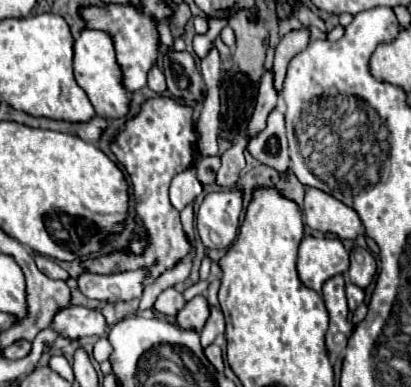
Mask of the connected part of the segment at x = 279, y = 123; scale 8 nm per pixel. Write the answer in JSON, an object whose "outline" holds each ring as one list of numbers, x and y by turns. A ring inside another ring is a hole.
{"outline":[[275,109,269,115,267,127,255,139,251,139,247,149,261,163,269,165,271,169,279,171,281,175,287,175,291,161,289,161,289,151,287,151,285,121,283,121,283,113,279,109]]}

